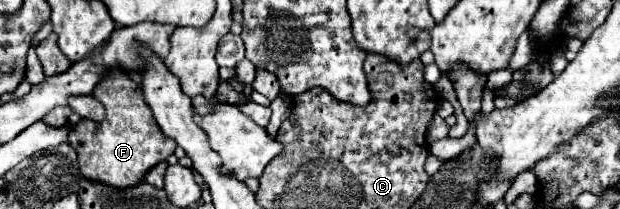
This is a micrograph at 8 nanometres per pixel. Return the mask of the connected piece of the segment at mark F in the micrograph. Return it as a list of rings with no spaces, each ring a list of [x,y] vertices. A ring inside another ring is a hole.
[[[117,68],[99,82],[93,96],[105,106],[105,120],[81,120],[75,124],[69,136],[69,144],[79,156],[81,176],[113,188],[131,188],[133,184],[141,184],[143,176],[155,164],[167,160],[173,154],[177,148],[175,140],[167,138],[157,126],[149,104],[143,100],[143,90],[139,84]]]

